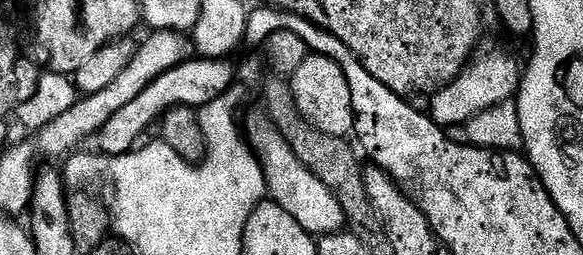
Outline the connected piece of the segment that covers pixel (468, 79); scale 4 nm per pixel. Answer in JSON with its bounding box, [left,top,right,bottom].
[430,50,521,128]

